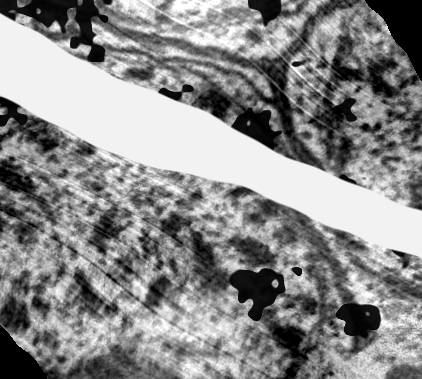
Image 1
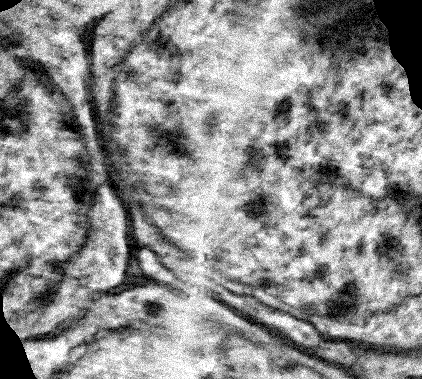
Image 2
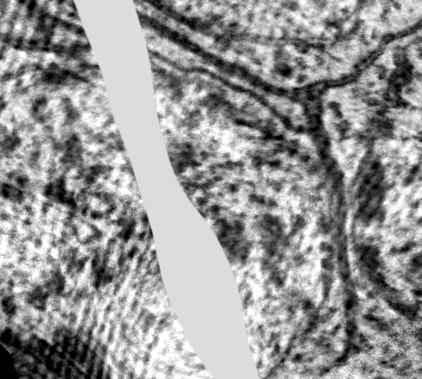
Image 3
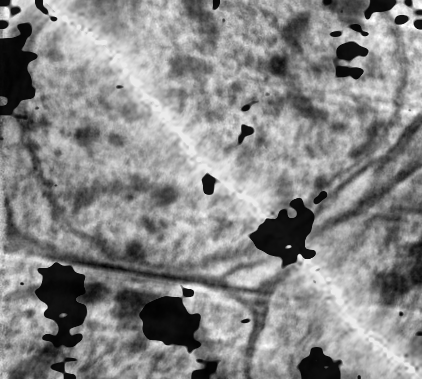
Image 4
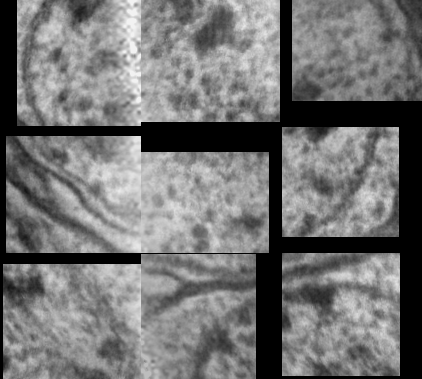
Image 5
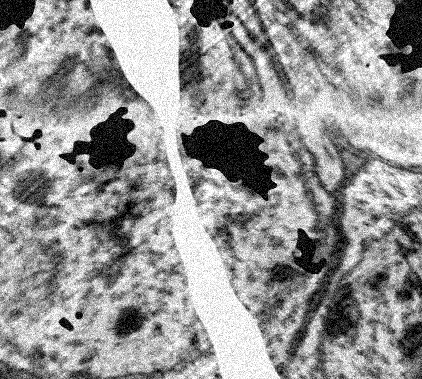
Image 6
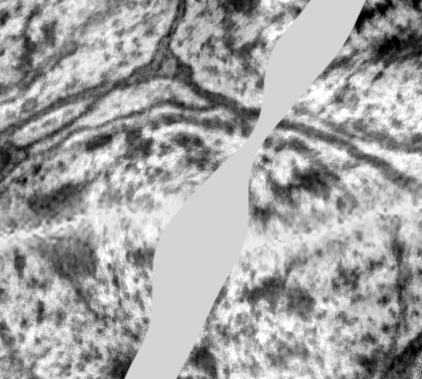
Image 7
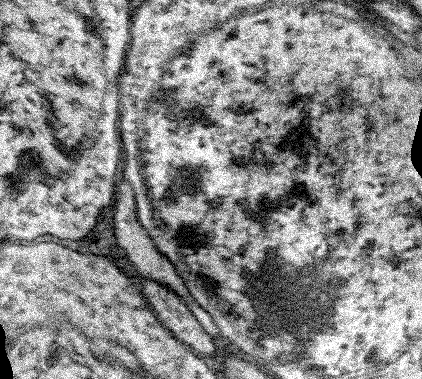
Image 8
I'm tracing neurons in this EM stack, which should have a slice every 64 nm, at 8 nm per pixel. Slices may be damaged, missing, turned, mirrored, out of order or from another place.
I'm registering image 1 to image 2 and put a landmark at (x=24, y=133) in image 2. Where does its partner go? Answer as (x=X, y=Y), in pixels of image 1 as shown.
(x=414, y=187)

